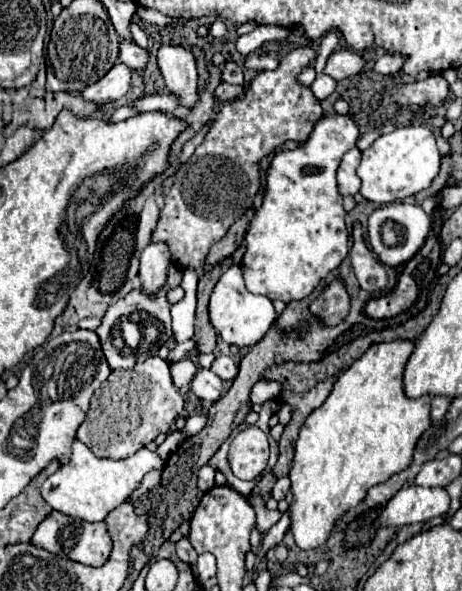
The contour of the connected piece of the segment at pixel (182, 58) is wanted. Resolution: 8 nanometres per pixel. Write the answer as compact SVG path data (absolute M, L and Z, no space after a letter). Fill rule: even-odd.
M161 45L161 49L157 51L157 65L167 89L179 99L179 105L193 109L199 101L193 53L183 47Z

